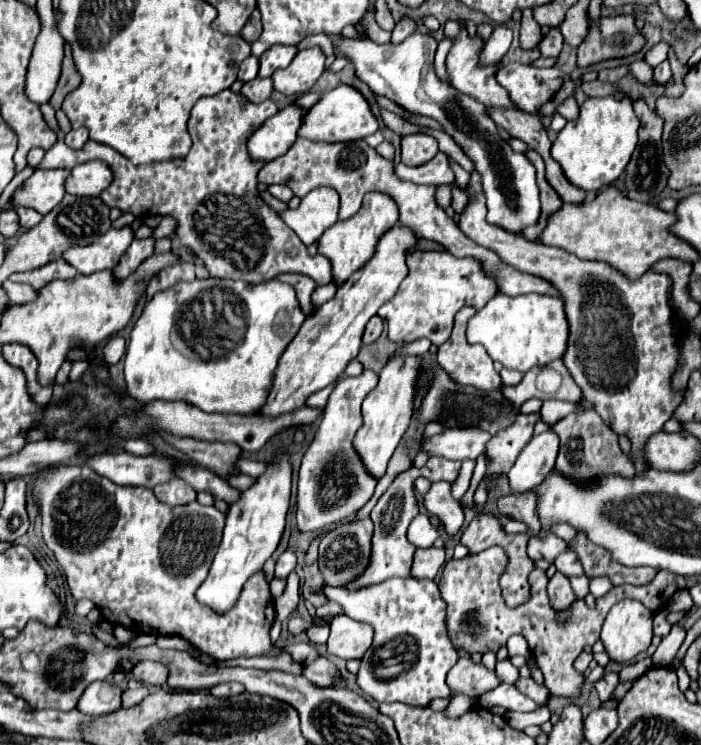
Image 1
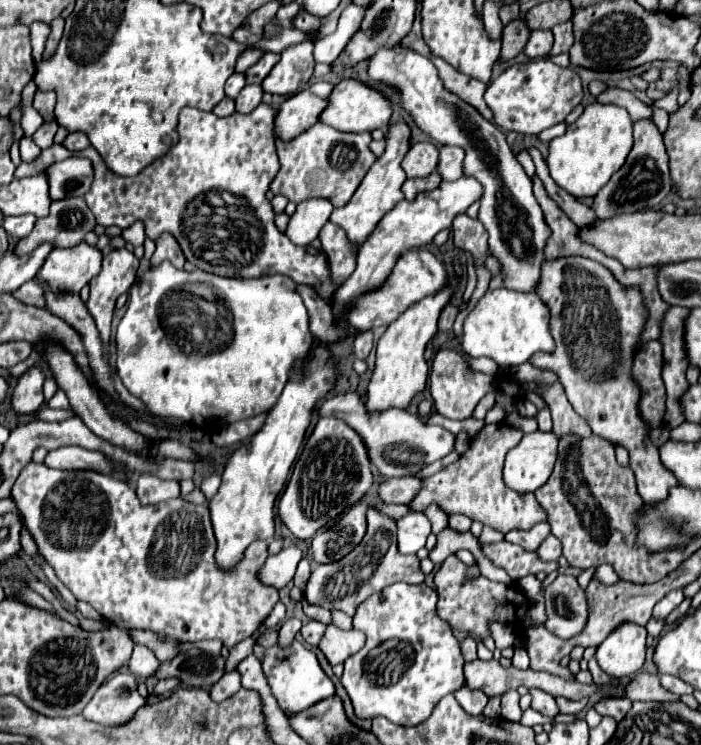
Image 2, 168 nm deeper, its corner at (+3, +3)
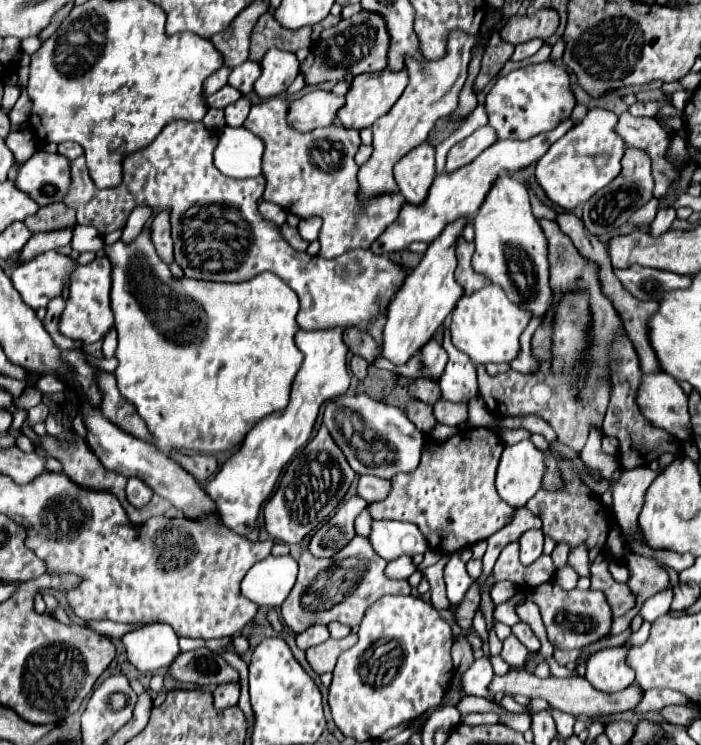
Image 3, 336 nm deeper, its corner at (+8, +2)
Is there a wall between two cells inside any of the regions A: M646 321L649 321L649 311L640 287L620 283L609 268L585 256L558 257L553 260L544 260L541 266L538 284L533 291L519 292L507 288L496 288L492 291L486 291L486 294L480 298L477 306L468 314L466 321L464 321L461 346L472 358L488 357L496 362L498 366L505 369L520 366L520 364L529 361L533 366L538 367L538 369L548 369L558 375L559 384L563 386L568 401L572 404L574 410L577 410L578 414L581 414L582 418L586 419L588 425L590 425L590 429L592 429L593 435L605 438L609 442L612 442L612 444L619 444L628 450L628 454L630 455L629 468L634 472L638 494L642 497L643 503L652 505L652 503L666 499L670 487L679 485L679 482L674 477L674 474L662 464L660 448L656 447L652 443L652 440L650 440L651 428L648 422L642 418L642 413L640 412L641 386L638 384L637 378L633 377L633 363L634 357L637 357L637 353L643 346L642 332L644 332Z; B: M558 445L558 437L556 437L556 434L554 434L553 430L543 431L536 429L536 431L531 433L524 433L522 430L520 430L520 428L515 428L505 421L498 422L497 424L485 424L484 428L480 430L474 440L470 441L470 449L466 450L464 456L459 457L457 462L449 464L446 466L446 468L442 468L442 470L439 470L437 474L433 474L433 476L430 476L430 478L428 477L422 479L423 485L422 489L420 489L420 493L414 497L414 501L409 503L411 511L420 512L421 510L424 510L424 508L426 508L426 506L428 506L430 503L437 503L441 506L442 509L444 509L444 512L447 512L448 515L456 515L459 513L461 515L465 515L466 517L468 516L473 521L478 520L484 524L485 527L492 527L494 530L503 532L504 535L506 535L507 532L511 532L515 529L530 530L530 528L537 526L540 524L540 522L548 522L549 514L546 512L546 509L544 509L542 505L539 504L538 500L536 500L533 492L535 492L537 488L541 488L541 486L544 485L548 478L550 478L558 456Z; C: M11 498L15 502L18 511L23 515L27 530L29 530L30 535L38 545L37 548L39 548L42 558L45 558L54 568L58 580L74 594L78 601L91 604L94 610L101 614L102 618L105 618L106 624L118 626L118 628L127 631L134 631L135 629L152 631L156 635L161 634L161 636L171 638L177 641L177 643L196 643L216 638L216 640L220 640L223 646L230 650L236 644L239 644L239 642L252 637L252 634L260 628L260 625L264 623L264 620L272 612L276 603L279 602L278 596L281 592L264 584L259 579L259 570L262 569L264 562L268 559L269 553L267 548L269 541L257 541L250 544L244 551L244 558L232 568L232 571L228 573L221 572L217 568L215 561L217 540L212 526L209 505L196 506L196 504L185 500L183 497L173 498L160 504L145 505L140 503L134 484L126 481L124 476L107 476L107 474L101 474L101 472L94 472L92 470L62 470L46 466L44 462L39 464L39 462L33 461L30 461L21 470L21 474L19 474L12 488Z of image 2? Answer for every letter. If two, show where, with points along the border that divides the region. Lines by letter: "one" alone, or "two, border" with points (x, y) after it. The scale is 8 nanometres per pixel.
A: two, border (532, 291), (549, 309), (549, 332), (554, 347), (551, 351), (537, 352), (528, 360)
B: two, border (525, 433), (517, 444), (505, 454), (502, 479), (513, 489), (532, 493)
C: one

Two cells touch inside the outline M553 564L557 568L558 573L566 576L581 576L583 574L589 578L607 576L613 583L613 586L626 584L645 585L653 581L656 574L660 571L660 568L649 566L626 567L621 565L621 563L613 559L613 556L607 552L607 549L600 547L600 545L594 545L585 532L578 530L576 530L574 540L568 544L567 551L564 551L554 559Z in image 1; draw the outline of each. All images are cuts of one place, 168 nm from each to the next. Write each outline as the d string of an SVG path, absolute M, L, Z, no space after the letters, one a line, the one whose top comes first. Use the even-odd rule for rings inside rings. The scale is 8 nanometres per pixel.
M576 530L576 536L568 544L568 548L575 551L581 563L584 575L589 578L607 576L618 585L645 585L653 581L660 568L649 566L626 567L613 559L607 549L594 545L585 532Z
M567 548L567 551L564 551L554 559L553 564L557 568L558 573L566 576L581 576L584 574L579 558L575 551L572 551L570 548Z

